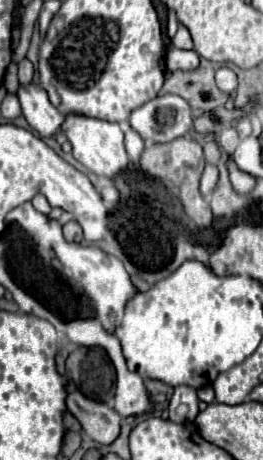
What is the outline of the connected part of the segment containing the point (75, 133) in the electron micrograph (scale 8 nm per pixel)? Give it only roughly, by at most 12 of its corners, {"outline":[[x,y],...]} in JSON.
{"outline":[[67,114],[75,160],[113,178],[129,162],[117,122]]}

